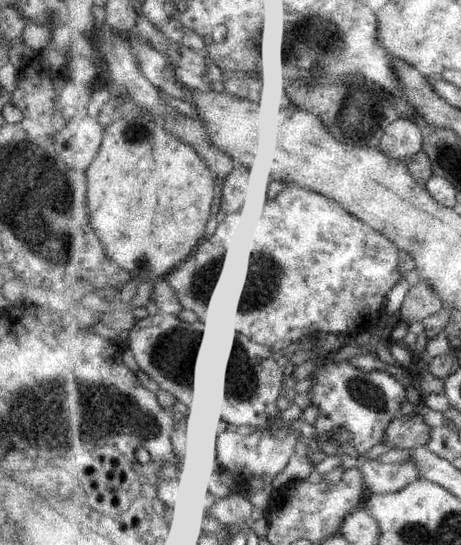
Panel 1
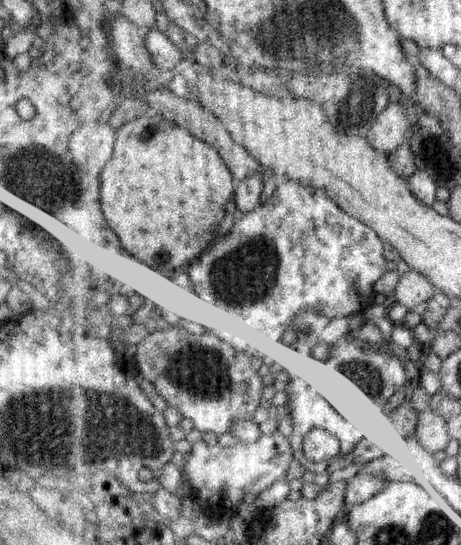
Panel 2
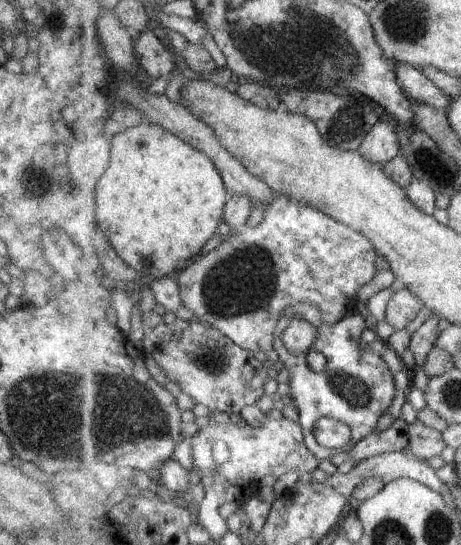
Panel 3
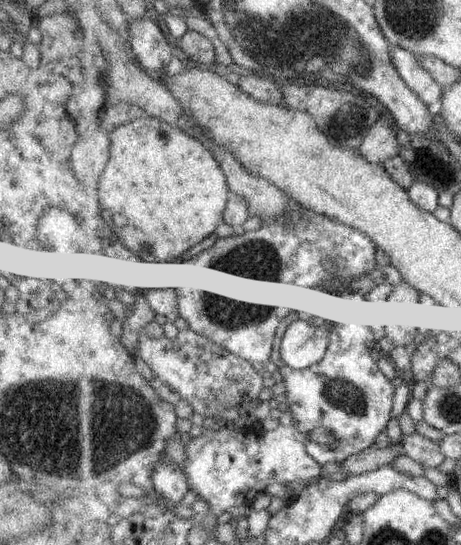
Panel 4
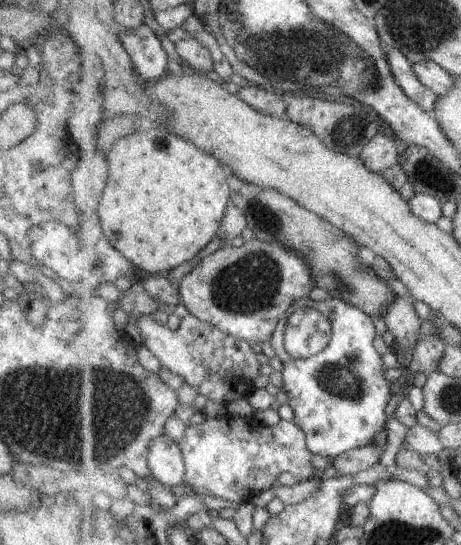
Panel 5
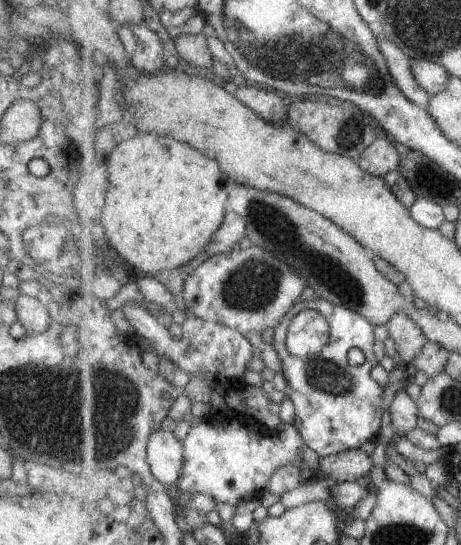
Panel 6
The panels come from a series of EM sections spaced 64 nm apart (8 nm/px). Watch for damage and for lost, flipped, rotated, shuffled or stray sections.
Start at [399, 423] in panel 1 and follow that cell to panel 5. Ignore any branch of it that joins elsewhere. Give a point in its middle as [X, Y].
[354, 461]

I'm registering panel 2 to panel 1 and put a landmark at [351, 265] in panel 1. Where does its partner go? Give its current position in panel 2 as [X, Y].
[341, 254]

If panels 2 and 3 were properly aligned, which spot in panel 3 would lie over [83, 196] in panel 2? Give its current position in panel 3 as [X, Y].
[79, 201]

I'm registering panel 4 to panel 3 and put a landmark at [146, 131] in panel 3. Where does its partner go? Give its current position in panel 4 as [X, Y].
[147, 121]

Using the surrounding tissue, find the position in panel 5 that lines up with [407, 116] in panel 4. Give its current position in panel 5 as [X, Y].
[406, 123]

